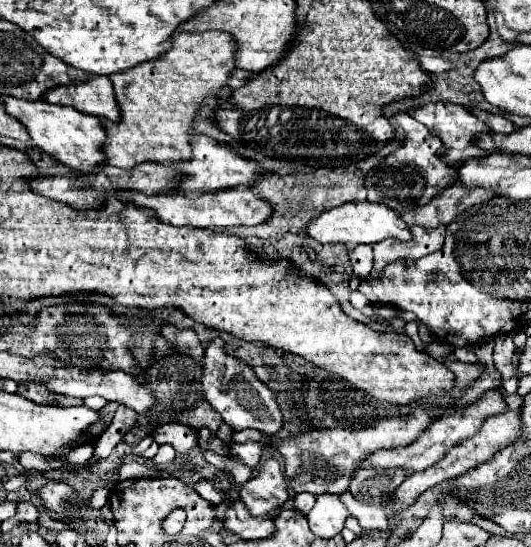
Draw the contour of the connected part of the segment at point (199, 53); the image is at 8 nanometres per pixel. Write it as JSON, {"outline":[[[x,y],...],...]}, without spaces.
{"outline":[[[180,33],[172,39],[172,47],[162,59],[112,75],[122,121],[110,123],[104,119],[108,137],[104,153],[108,165],[130,171],[146,161],[172,163],[192,159],[192,125],[198,117],[200,105],[206,97],[216,97],[216,91],[228,83],[230,73],[236,69],[234,61],[236,41],[230,33]]]}

